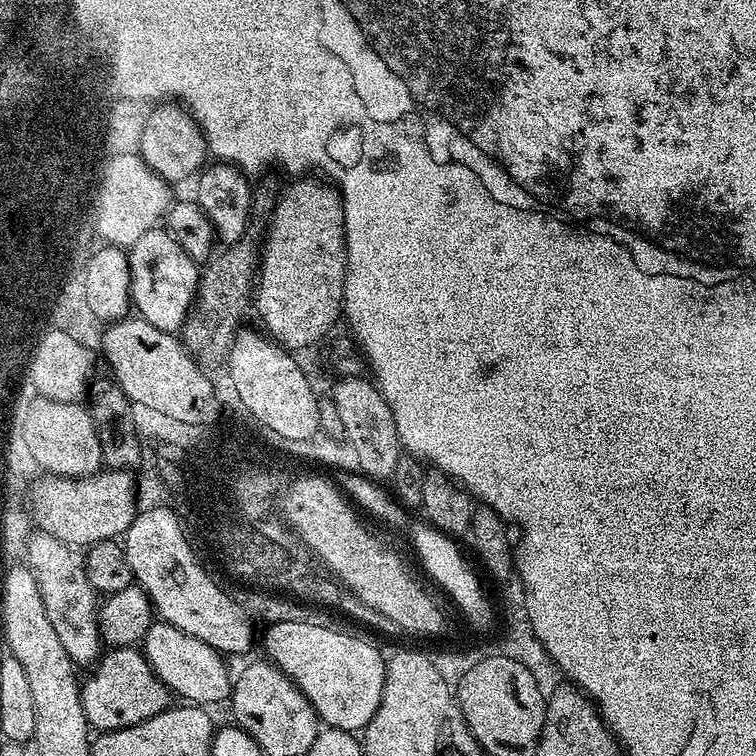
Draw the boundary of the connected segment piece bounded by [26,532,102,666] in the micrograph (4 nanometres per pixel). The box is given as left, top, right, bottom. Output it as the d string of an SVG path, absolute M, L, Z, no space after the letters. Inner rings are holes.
M41 532L35 533L28 546L27 563L34 573L48 619L56 635L66 646L72 663L77 666L95 665L102 655L98 596L86 578L83 561L68 545Z

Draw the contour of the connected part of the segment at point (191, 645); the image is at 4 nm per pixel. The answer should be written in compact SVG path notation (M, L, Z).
M153 622L144 635L142 651L154 674L158 674L173 697L180 699L181 696L184 699L181 701L192 706L213 706L231 697L234 676L224 665L225 657L206 642L194 638L194 634L186 634L173 624Z

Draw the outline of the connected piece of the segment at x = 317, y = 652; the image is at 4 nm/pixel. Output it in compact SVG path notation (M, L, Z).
M311 620L280 621L268 624L264 629L263 655L275 667L280 668L295 682L298 690L312 705L317 717L327 727L359 733L374 718L380 705L382 690L384 689L384 670L386 667L385 653L380 653L368 640L360 636L351 636L348 632L339 632L336 628L327 628L323 622Z

